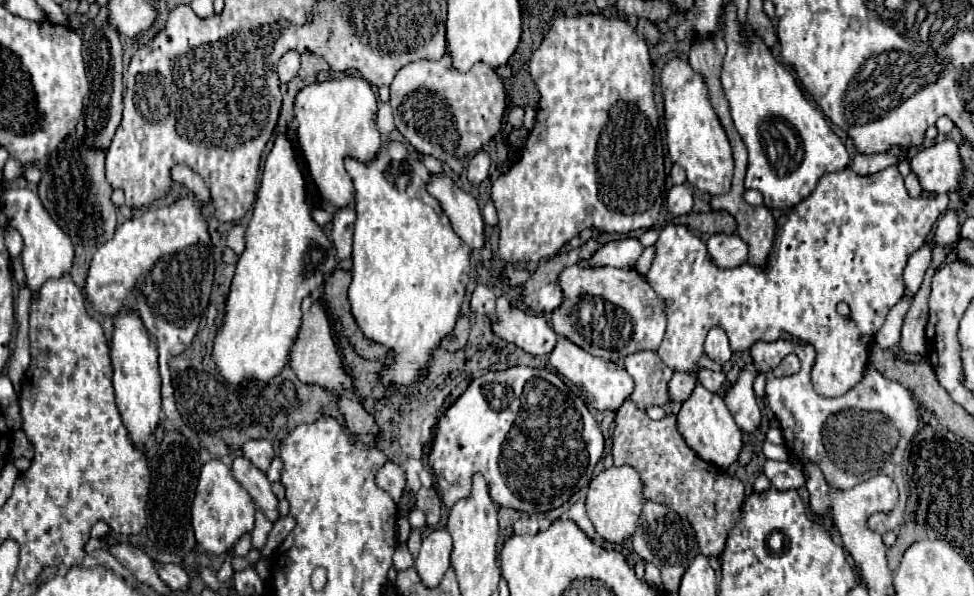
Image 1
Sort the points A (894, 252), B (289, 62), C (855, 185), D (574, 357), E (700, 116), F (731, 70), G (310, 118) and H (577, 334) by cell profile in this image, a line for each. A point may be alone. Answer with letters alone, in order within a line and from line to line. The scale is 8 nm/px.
A C
B
D
E
F
G
H

